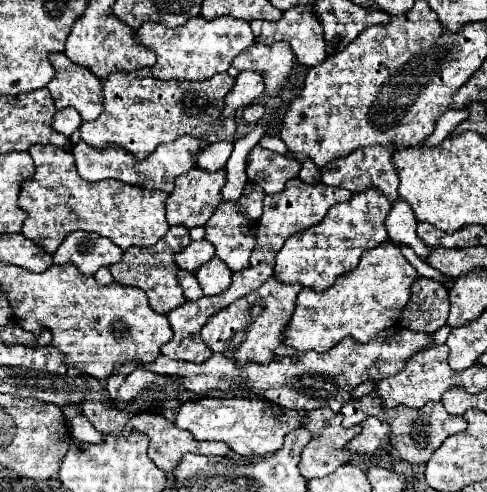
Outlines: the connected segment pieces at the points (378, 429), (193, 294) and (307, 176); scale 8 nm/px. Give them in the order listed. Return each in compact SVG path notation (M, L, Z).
M367 418L361 426L363 426L363 432L347 444L347 448L351 452L375 454L381 448L381 444L389 442L389 426L387 424L383 424L375 418Z
M179 270L177 272L177 280L179 280L179 284L181 284L183 294L185 294L187 300L199 300L199 298L203 298L203 290L199 288L199 284L195 280L195 274Z
M305 160L303 168L299 172L299 178L303 182L307 182L307 184L319 184L321 182L321 172L319 172L319 168L311 160Z

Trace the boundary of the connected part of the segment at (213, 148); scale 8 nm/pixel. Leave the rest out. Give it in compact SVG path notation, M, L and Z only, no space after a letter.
M217 142L217 144L205 146L197 154L195 168L201 168L201 170L207 170L207 172L223 170L225 164L227 164L227 160L229 160L229 156L231 156L231 150L233 150L231 142Z

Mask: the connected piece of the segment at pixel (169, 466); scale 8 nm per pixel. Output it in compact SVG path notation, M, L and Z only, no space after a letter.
M143 412L143 414L135 414L129 422L127 428L121 432L123 436L129 436L129 432L145 432L145 436L149 438L149 458L155 462L157 468L161 468L163 472L171 472L179 460L183 458L183 454L193 452L193 454L203 454L203 456L225 456L229 452L229 446L223 442L199 442L191 436L191 432L187 430L179 430L177 426L173 426L171 422L167 422L165 416L161 414L151 414L151 412Z

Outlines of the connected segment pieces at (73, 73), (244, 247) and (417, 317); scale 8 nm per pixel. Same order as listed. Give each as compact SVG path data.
M51 54L49 56L55 78L47 84L55 106L61 108L75 108L85 122L99 118L103 112L103 90L101 82L81 66L71 64L65 54Z
M221 202L217 206L217 210L213 212L213 216L205 224L205 240L215 246L215 256L221 262L225 262L231 272L239 272L239 270L247 268L249 266L249 256L253 252L257 224L251 224L251 222L241 224L241 220L245 220L245 218L247 216L243 216L243 212L239 212L237 202Z
M423 277L411 287L411 300L403 308L399 324L413 332L437 332L449 314L448 290L438 281Z

